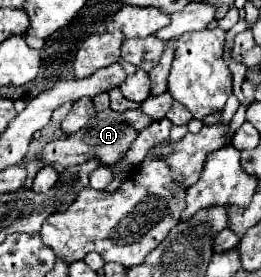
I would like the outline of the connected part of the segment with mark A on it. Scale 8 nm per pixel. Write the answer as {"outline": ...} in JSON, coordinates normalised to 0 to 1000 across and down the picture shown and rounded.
{"outline":[[[402,394],[395,408],[372,408],[295,480],[241,487],[234,502],[188,509],[172,523],[172,538],[134,574],[149,588],[165,588],[165,603],[188,596],[188,603],[241,603],[241,610],[257,610],[272,596],[303,596],[303,588],[326,588],[349,567],[372,567],[395,596],[418,596],[425,603],[425,596],[441,596],[479,560],[479,545],[517,509],[517,495],[525,495],[525,473],[456,408],[441,408],[433,394]]]}

